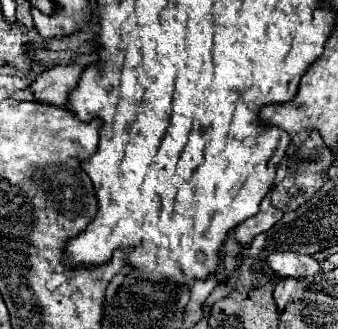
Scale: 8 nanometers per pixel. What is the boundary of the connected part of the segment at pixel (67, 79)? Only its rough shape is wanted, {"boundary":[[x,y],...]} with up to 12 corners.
{"boundary":[[82,66],[50,68],[30,84],[34,100],[62,106]]}

